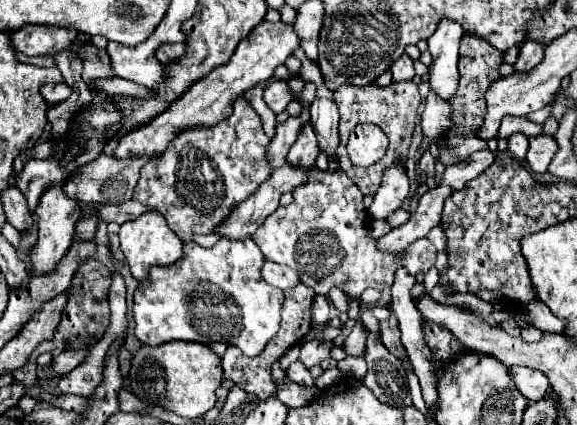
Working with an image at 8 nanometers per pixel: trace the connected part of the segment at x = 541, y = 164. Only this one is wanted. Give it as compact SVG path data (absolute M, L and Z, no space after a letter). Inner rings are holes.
M538 135L530 139L530 149L528 149L528 163L532 167L532 171L544 173L552 161L552 157L556 155L556 139L552 135Z

